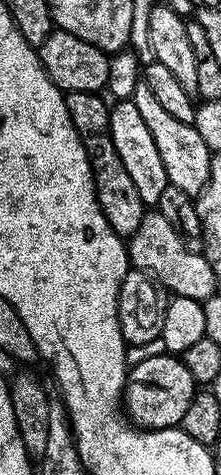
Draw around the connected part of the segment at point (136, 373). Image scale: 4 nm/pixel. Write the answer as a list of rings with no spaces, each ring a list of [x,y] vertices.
[[[174,354],[161,355],[144,357],[126,373],[124,412],[129,423],[142,430],[179,427],[196,391],[186,363]]]

